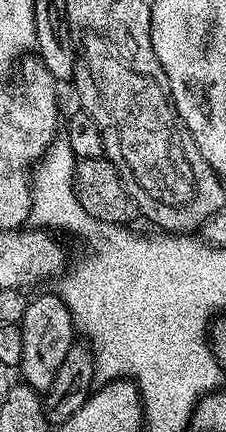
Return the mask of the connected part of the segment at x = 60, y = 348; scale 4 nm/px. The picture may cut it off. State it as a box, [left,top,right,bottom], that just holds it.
[18,293,74,392]

